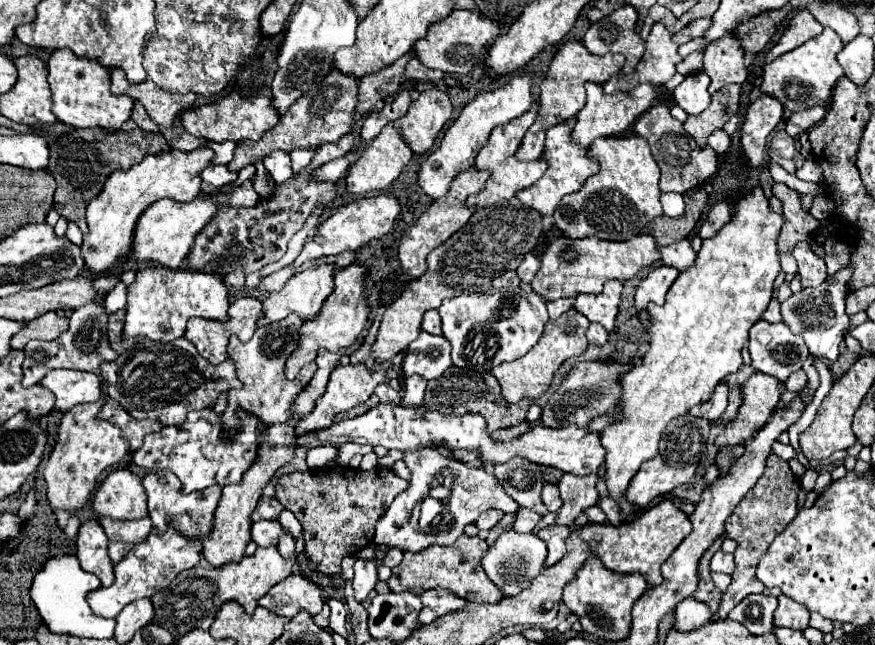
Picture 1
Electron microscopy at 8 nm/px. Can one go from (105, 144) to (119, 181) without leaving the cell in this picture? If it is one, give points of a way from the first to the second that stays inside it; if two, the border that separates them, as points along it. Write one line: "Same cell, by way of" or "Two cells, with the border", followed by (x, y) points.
Two cells, with the border (88, 226), (85, 218), (87, 205), (103, 190), (107, 179), (113, 174), (113, 171), (127, 170), (132, 164), (142, 161), (145, 155), (166, 151)

